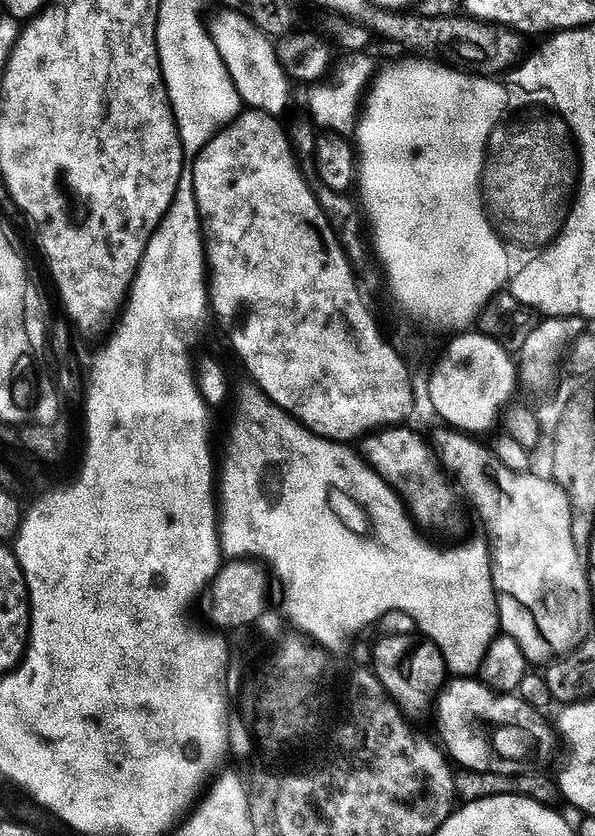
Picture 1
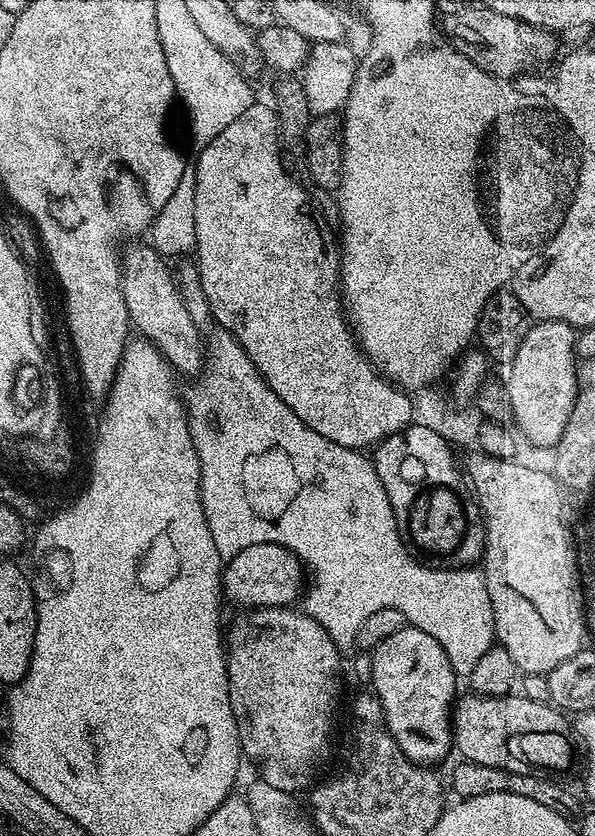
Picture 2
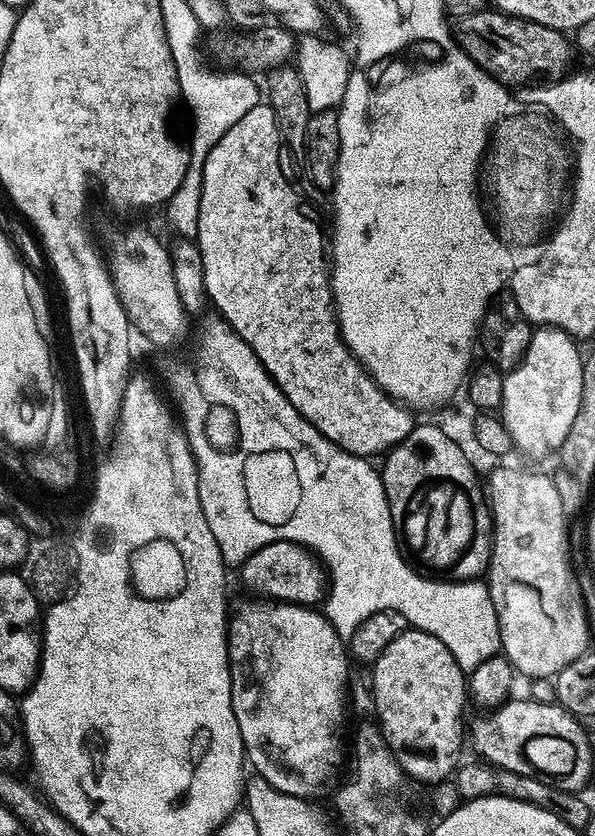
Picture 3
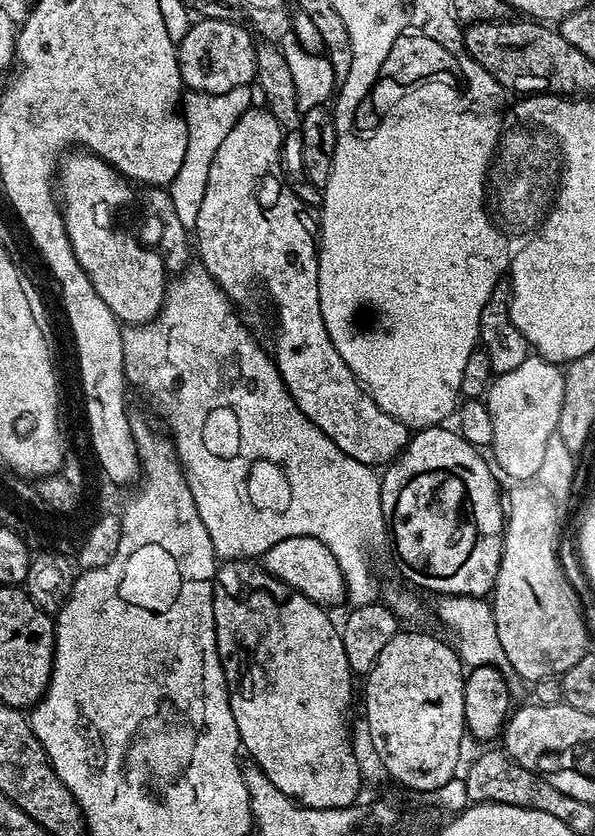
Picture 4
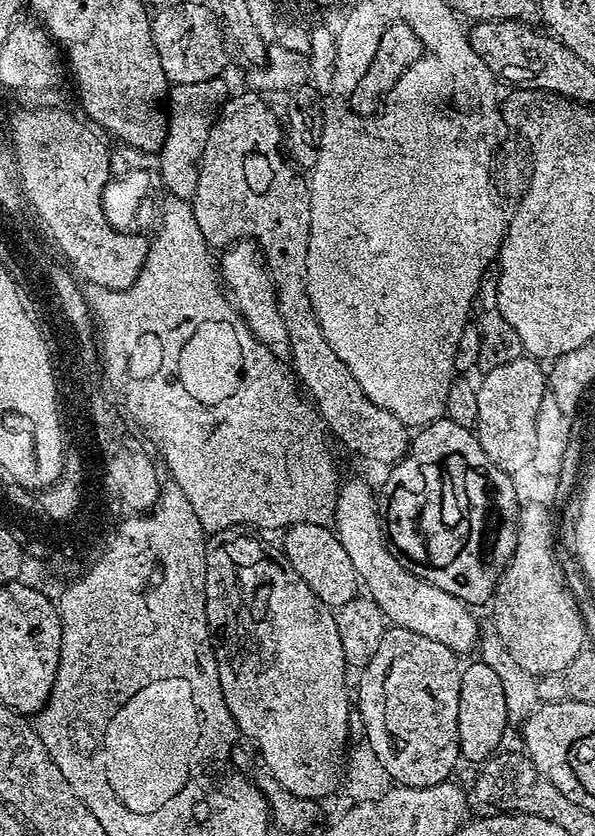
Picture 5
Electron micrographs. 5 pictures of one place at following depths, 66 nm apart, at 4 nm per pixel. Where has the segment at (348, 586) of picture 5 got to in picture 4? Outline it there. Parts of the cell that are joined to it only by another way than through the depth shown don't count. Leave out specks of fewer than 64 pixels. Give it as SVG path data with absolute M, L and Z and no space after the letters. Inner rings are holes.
M287 536L277 544L272 544L262 557L262 568L287 584L293 592L300 592L316 604L329 606L328 604L345 603L344 575L338 558L330 552L330 546L326 546L314 536Z

